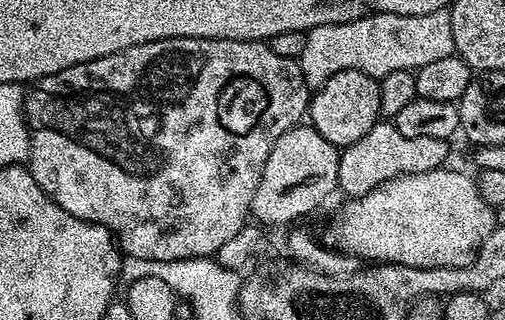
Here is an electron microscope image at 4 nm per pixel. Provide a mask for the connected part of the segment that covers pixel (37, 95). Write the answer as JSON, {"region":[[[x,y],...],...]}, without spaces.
{"region":[[[165,38],[155,42],[136,44],[135,46],[112,52],[108,56],[100,56],[96,60],[88,60],[84,64],[76,64],[72,68],[64,68],[64,72],[46,74],[25,91],[24,113],[26,115],[26,124],[30,128],[30,160],[28,169],[31,176],[36,180],[36,184],[40,184],[40,188],[44,188],[46,195],[56,204],[60,204],[60,208],[64,208],[64,212],[68,212],[85,222],[95,222],[101,226],[107,226],[110,229],[110,233],[114,236],[114,241],[118,244],[119,251],[123,255],[140,256],[140,260],[209,258],[217,255],[217,250],[225,251],[230,245],[232,236],[248,225],[248,219],[251,217],[250,205],[252,204],[252,196],[256,196],[256,184],[260,184],[260,172],[268,160],[268,152],[272,152],[272,144],[276,144],[276,140],[280,140],[280,136],[284,136],[284,132],[288,132],[294,126],[299,125],[307,117],[311,97],[312,90],[304,80],[301,65],[298,62],[288,60],[284,56],[279,56],[276,52],[272,52],[272,48],[266,42],[224,40],[223,38]]]}

